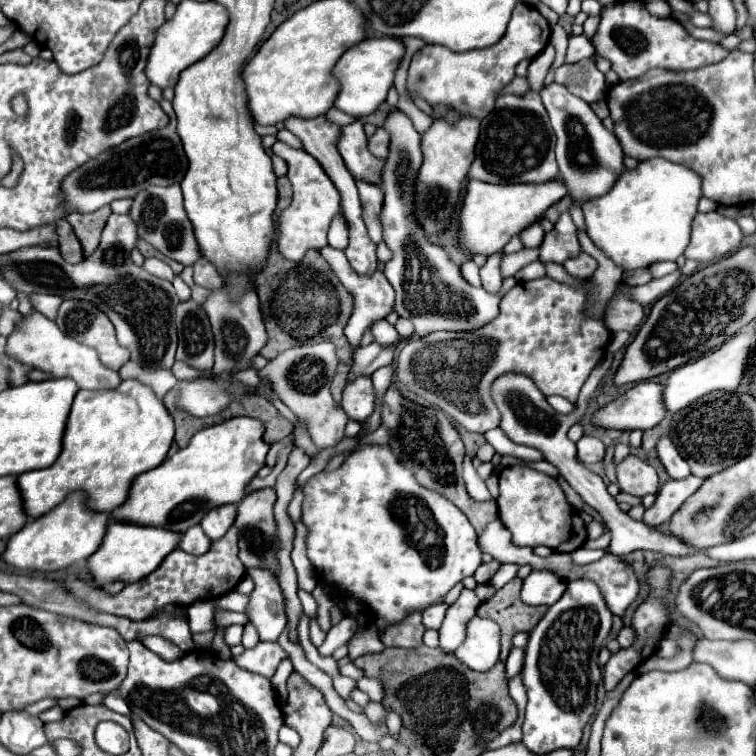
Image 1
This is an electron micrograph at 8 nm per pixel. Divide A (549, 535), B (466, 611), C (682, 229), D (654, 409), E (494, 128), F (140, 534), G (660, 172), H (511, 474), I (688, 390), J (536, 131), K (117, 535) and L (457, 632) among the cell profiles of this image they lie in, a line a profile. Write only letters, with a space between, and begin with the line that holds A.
A H
B L
C G
D
E J
F K
I

